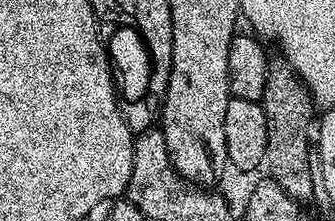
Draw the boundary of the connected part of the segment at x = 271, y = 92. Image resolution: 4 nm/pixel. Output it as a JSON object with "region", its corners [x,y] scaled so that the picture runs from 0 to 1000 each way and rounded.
{"region":[[[851,290],[809,294],[800,362],[788,380],[788,434],[779,452],[788,525],[800,561],[800,670],[788,769],[797,769],[803,819],[836,833],[872,905],[916,923],[937,896],[943,787],[925,774],[925,688],[931,706],[931,552],[925,529],[943,516],[937,443],[925,403],[901,376],[887,335]]]}

